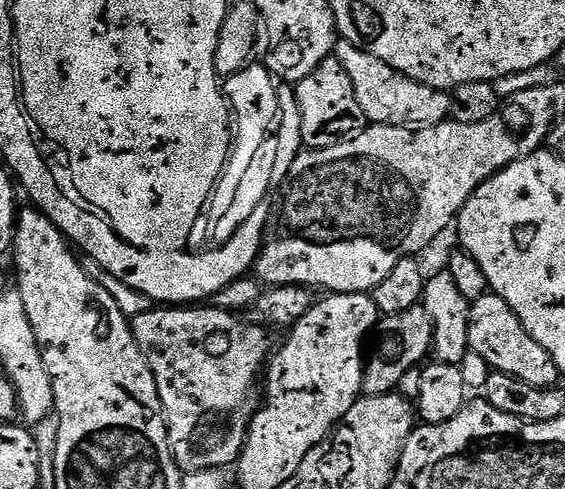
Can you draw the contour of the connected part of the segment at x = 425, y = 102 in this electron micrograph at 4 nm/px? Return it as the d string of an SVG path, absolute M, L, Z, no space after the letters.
M340 38L333 52L334 58L341 61L345 73L349 73L349 81L353 81L353 93L357 93L357 102L365 112L368 124L380 127L432 127L451 119L451 96L446 91L421 85L405 73L385 65L381 57L373 57L373 53L365 53L348 39Z

